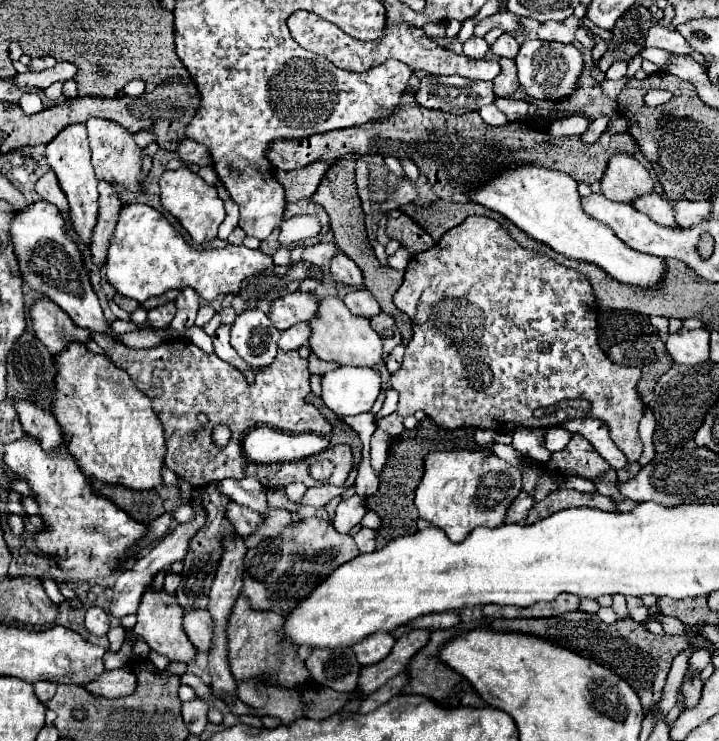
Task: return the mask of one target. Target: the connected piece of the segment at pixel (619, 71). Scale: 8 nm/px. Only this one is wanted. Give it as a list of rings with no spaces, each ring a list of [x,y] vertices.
[[[618,60],[618,62],[614,62],[614,64],[608,68],[606,78],[608,78],[608,80],[622,80],[622,78],[626,76],[626,68],[628,68],[628,64],[622,62],[622,60]]]

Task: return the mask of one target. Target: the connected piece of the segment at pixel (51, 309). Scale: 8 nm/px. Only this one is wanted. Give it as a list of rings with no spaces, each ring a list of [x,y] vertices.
[[[40,296],[30,306],[30,318],[34,336],[40,338],[40,342],[52,352],[58,354],[64,350],[70,342],[82,342],[86,344],[90,338],[90,330],[80,328],[72,322],[72,318],[50,298]]]

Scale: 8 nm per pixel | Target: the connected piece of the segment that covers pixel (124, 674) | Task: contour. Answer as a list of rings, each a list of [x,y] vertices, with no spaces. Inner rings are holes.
[[[130,668],[106,670],[84,688],[98,698],[124,698],[136,690],[136,676]]]

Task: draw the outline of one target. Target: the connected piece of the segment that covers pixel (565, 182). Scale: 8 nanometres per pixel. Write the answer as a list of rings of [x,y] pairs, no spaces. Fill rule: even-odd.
[[[524,162],[522,166],[510,166],[510,170],[500,170],[494,178],[490,178],[490,182],[484,182],[482,186],[476,186],[468,192],[472,194],[474,202],[480,202],[490,210],[500,212],[528,236],[544,242],[554,252],[566,258],[592,262],[622,284],[654,288],[664,276],[662,258],[628,248],[606,224],[592,220],[588,214],[584,214],[580,206],[580,194],[576,190],[576,180],[568,174]]]

